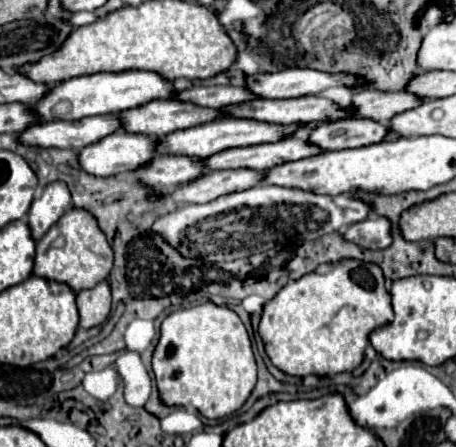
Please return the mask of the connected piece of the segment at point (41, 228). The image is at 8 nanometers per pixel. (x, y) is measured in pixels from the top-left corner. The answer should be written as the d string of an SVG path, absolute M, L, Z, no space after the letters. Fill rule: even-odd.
M49 182L41 196L33 200L27 214L29 228L35 240L41 240L43 234L71 208L71 192L63 182Z

